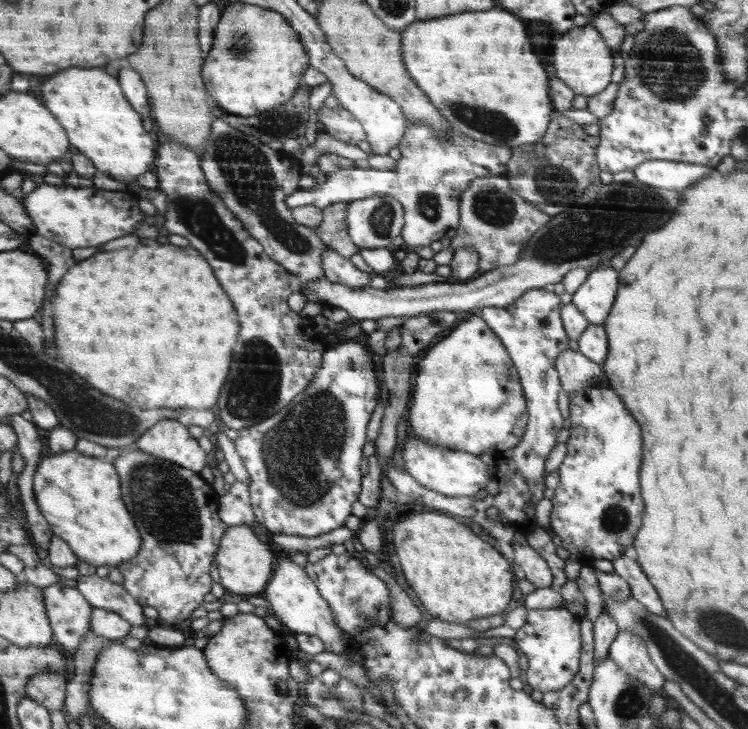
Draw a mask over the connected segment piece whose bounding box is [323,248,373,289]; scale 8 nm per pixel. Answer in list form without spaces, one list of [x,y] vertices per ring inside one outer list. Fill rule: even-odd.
[[[326,249],[323,262],[325,277],[329,281],[349,286],[350,289],[370,286],[373,273],[359,270],[350,259],[340,256],[336,251]]]

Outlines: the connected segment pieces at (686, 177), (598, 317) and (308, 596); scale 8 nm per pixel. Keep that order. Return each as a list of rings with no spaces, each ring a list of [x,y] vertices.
[[[651,160],[638,165],[634,176],[644,185],[682,191],[714,172],[714,167],[671,160]]]
[[[612,267],[592,269],[584,283],[572,294],[571,303],[589,323],[604,324],[616,304],[620,290],[620,272]]]
[[[278,556],[276,573],[266,589],[264,598],[270,603],[271,611],[280,623],[294,635],[297,633],[318,636],[324,643],[324,650],[342,654],[351,652],[350,634],[338,628],[332,608],[322,599],[317,585],[306,575],[305,568],[296,566],[290,556]]]

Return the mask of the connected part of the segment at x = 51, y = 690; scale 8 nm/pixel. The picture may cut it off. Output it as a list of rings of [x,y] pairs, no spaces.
[[[44,673],[34,675],[28,681],[28,697],[49,706],[50,710],[61,710],[67,703],[67,691],[69,690],[67,676],[56,673]]]

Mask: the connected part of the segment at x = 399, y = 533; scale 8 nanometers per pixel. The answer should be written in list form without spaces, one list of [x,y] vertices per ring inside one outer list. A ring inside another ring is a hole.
[[[442,512],[414,514],[394,526],[394,545],[402,572],[433,619],[465,623],[502,612],[512,594],[508,560]]]

